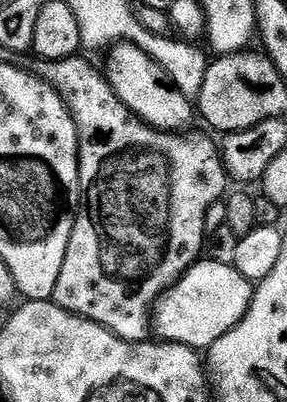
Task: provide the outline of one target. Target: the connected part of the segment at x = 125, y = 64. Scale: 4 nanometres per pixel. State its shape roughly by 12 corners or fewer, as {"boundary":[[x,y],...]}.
{"boundary":[[145,49],[106,52],[107,84],[156,131],[179,133],[192,100]]}

